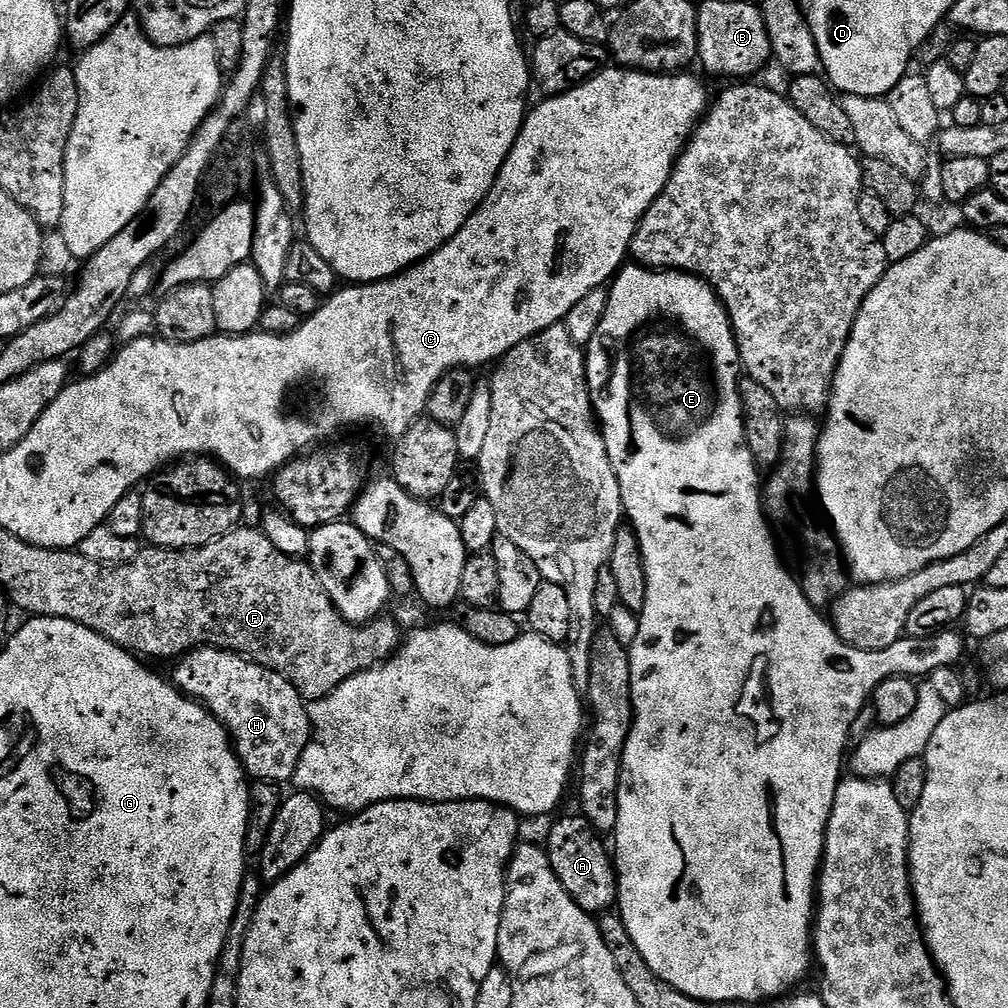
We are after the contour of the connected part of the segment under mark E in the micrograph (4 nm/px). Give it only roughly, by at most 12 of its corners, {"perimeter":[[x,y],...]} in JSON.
{"perimeter":[[724,303],[586,345],[646,570],[618,915],[692,999],[814,968],[851,648],[780,561]]}

